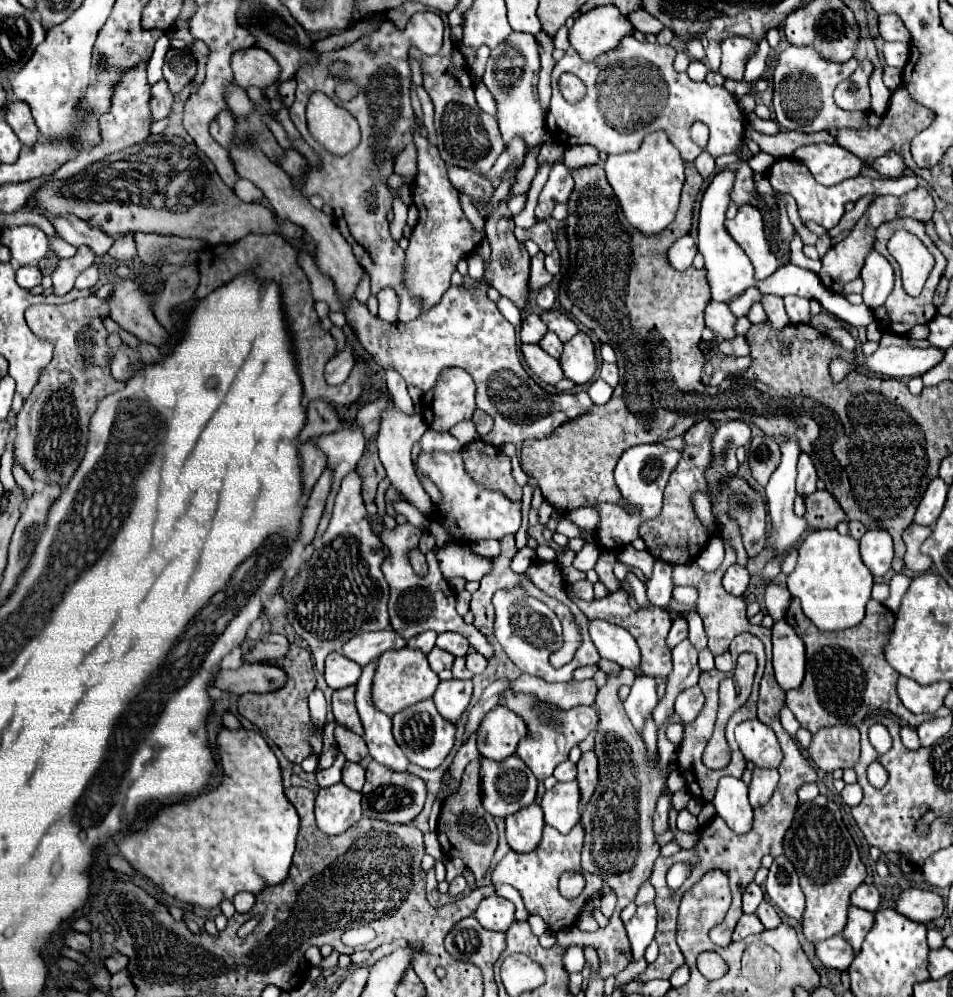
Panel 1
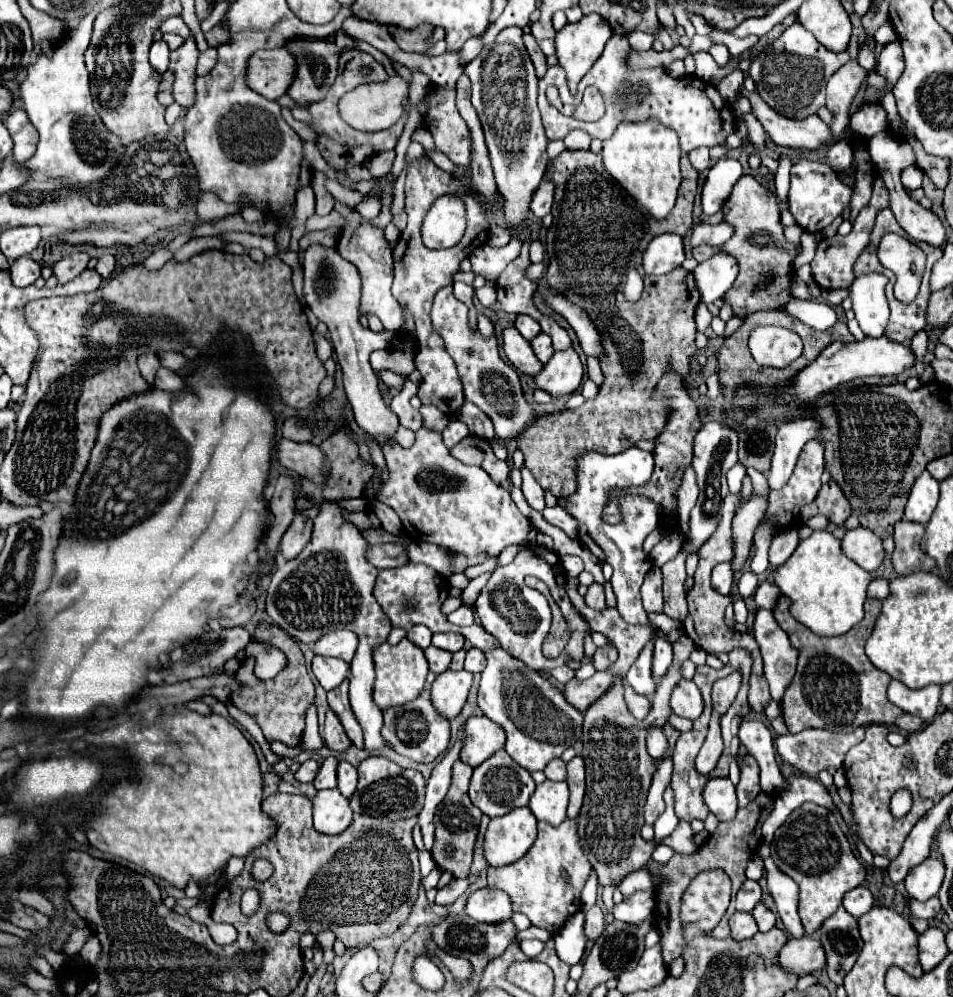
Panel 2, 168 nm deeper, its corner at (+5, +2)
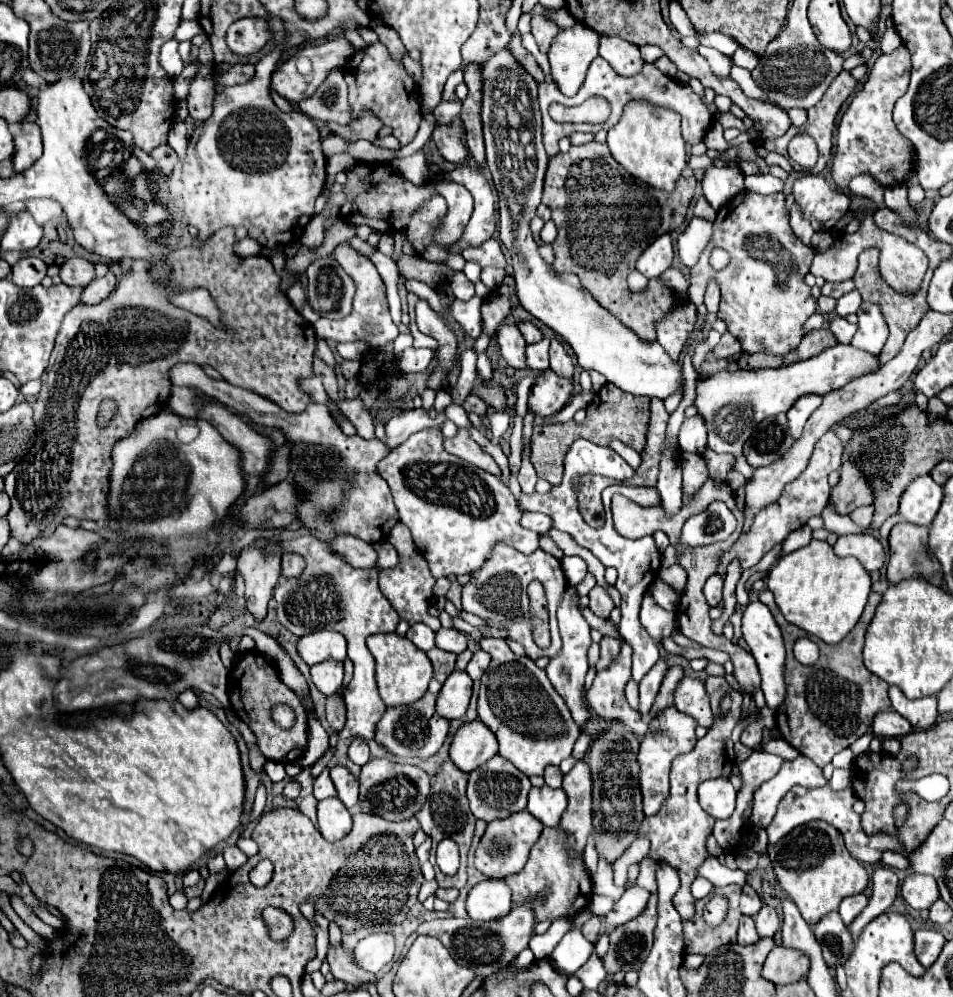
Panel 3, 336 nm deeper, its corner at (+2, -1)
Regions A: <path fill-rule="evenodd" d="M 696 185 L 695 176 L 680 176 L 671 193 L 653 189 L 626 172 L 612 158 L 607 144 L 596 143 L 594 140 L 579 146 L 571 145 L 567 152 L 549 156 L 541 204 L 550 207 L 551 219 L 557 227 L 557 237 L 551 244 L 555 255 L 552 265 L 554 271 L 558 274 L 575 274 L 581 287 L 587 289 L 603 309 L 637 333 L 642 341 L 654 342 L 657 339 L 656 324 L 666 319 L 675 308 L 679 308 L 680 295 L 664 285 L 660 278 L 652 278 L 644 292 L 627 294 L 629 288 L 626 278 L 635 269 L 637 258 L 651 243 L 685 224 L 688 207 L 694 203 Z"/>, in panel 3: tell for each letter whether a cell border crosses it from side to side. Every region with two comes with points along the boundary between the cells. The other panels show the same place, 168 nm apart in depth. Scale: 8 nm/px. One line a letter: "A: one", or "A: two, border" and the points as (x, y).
A: one

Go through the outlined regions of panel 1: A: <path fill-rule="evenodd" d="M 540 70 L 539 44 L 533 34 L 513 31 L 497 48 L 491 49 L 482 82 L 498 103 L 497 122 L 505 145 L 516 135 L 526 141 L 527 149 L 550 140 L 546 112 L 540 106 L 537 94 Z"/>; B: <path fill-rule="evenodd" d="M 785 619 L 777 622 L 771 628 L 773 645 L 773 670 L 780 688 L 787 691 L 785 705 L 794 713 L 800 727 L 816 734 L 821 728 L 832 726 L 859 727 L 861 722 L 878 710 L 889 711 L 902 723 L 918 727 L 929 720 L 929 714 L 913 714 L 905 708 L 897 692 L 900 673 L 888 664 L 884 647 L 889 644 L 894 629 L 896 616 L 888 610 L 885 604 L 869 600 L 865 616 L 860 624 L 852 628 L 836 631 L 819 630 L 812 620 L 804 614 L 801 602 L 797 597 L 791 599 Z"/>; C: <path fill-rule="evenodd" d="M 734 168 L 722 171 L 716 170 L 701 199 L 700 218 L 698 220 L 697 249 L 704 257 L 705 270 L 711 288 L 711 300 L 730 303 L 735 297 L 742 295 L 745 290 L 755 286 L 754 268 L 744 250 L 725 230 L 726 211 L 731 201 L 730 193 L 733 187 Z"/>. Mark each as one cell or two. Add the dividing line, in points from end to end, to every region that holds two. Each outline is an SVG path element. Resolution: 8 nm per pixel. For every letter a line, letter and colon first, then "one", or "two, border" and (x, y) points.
A: one
B: two, border (784, 620), (801, 639), (805, 648), (805, 671), (802, 683), (797, 688), (787, 691)
C: one

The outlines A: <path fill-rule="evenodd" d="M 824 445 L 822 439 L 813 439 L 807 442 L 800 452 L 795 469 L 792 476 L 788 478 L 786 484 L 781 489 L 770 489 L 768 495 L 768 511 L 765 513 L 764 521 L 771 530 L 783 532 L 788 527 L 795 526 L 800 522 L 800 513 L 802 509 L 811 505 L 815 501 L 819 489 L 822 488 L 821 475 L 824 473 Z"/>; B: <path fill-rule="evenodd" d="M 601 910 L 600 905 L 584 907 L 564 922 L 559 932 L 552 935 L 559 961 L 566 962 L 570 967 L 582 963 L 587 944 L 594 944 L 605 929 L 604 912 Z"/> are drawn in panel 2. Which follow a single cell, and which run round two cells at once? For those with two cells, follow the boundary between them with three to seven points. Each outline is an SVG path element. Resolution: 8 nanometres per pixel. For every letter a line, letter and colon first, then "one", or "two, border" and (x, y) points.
A: one
B: two, border (581, 910), (583, 914), (583, 932), (588, 942)

